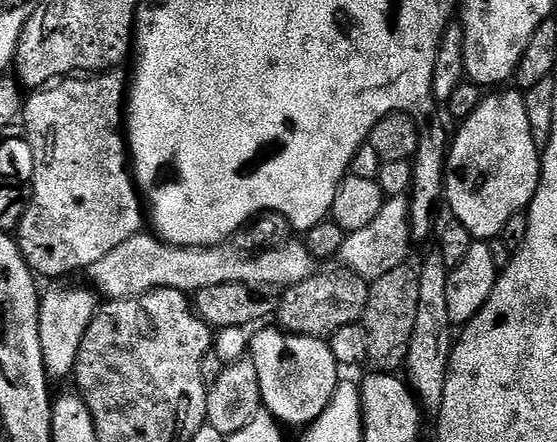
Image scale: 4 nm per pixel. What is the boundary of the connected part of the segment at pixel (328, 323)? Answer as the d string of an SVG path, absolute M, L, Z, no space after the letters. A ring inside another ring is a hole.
M343 266L332 268L329 272L319 272L279 293L281 296L276 308L274 304L275 323L285 332L330 338L342 330L342 326L357 323L363 317L364 308L368 304L369 281Z

